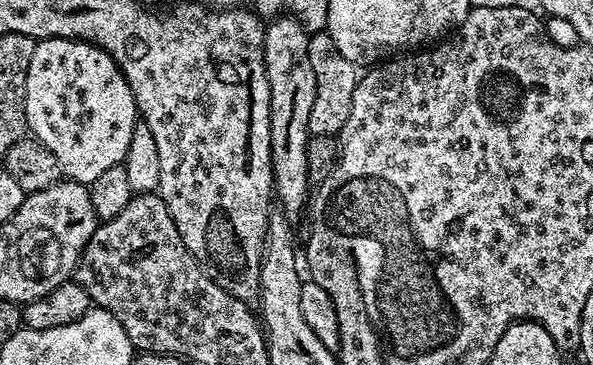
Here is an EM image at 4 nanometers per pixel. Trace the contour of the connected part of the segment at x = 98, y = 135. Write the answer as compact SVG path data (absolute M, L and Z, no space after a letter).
M42 39L37 42L34 49L34 57L30 57L30 69L26 73L26 93L24 94L24 108L26 109L26 121L28 122L28 131L36 138L39 143L46 145L54 157L58 157L58 165L61 172L67 178L73 179L75 183L91 185L98 181L101 173L106 173L106 169L114 169L114 165L124 162L126 149L130 149L130 136L134 133L138 122L138 112L136 102L132 96L130 85L126 77L118 69L116 62L105 53L95 43L86 43L83 39Z

